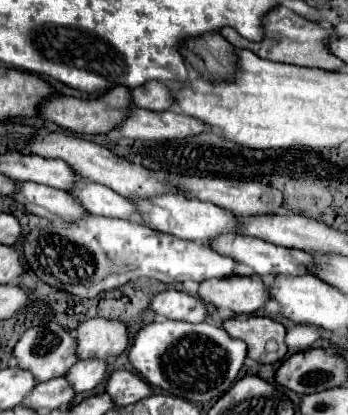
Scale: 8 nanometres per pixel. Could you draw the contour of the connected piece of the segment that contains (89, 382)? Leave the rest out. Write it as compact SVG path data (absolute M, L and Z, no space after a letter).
M78 360L68 372L66 380L74 392L86 392L104 382L108 376L108 364L102 360Z

